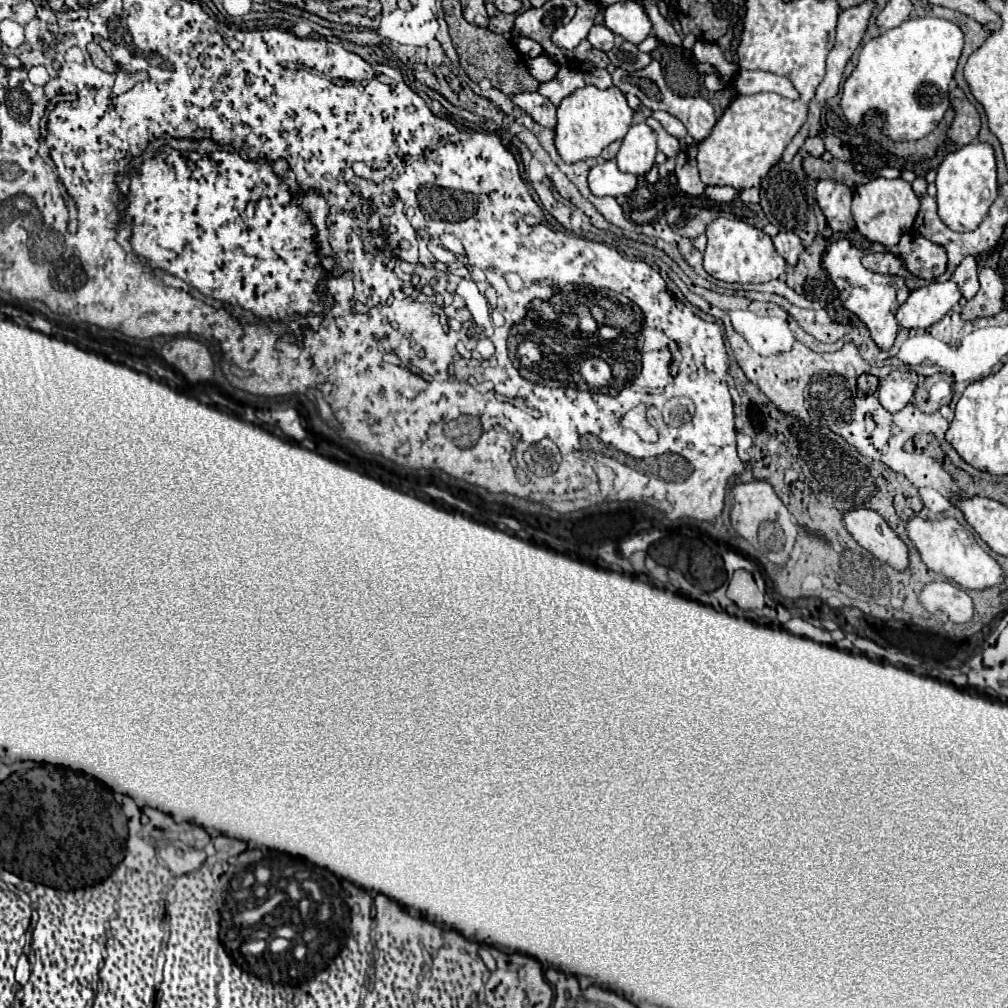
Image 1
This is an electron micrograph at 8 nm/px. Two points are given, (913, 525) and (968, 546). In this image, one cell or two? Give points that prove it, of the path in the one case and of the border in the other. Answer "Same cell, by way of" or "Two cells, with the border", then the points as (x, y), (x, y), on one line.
Same cell, by way of (969, 561)

